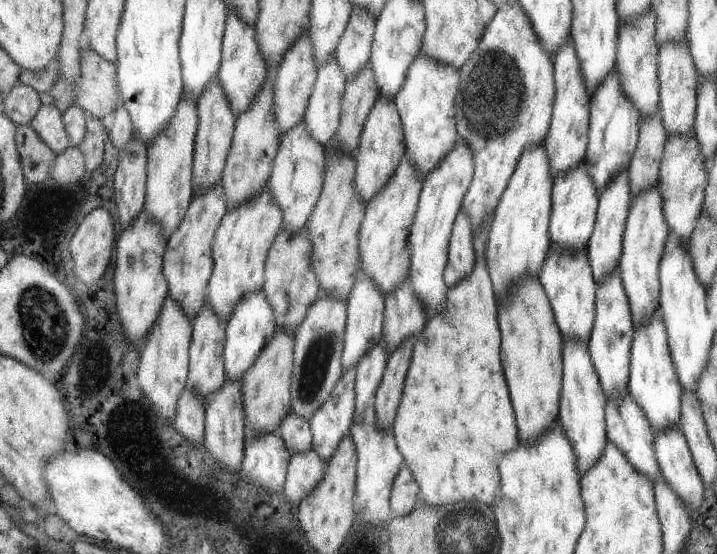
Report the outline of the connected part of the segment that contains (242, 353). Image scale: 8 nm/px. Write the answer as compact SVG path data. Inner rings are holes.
M263 289L248 294L235 307L231 317L227 319L227 342L224 345L224 363L227 380L240 380L255 364L260 354L275 338L278 332L275 308Z

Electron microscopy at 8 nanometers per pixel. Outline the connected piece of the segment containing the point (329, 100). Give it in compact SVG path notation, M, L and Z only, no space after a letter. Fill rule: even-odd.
M334 54L317 68L317 77L303 120L307 123L307 130L325 148L338 130L346 81Z

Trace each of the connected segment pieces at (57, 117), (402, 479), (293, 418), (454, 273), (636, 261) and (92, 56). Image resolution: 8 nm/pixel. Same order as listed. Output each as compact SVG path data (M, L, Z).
M42 105L34 119L29 123L36 135L55 152L55 155L72 147L69 144L61 116L53 105Z
M405 465L395 478L394 488L391 489L390 503L393 516L406 516L414 510L418 500L418 486L412 478L412 472Z
M290 412L278 428L280 436L284 440L284 446L288 448L290 454L302 454L308 452L312 446L312 434L308 420L304 420L302 416Z
M461 209L451 230L446 270L443 272L448 288L456 286L474 268L476 252L474 252L472 238L473 232L470 218Z
M656 182L650 190L644 190L631 202L630 216L627 217L627 232L624 237L623 261L620 268L635 326L644 324L659 308L661 293L659 266L666 252L667 241L670 240L670 232L671 226L665 214L663 192Z
M84 48L82 74L76 78L76 104L88 117L102 120L112 116L121 100L115 82L115 64Z

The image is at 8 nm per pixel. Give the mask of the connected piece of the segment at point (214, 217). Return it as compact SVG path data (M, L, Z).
M222 181L208 190L196 192L182 225L167 240L163 270L168 282L168 297L179 303L179 306L193 317L193 320L196 314L207 306L207 286L210 284L215 264L213 254L215 233L218 232L227 210L227 194Z

